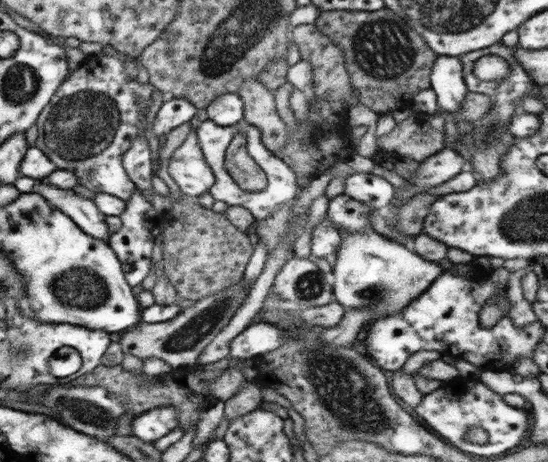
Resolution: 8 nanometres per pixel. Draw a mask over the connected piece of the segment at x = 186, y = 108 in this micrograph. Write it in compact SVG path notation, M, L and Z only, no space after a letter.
M166 98L153 121L153 133L166 135L182 123L187 123L195 115L197 108L183 98Z

